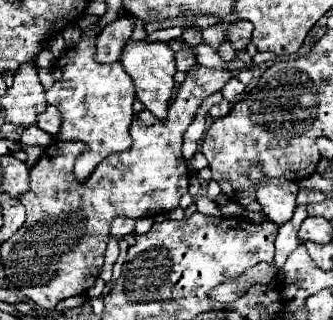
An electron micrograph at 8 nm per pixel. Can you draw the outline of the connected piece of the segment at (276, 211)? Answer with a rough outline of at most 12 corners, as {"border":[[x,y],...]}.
{"border":[[259,179],[257,199],[271,223],[283,225],[295,213],[297,183]]}

